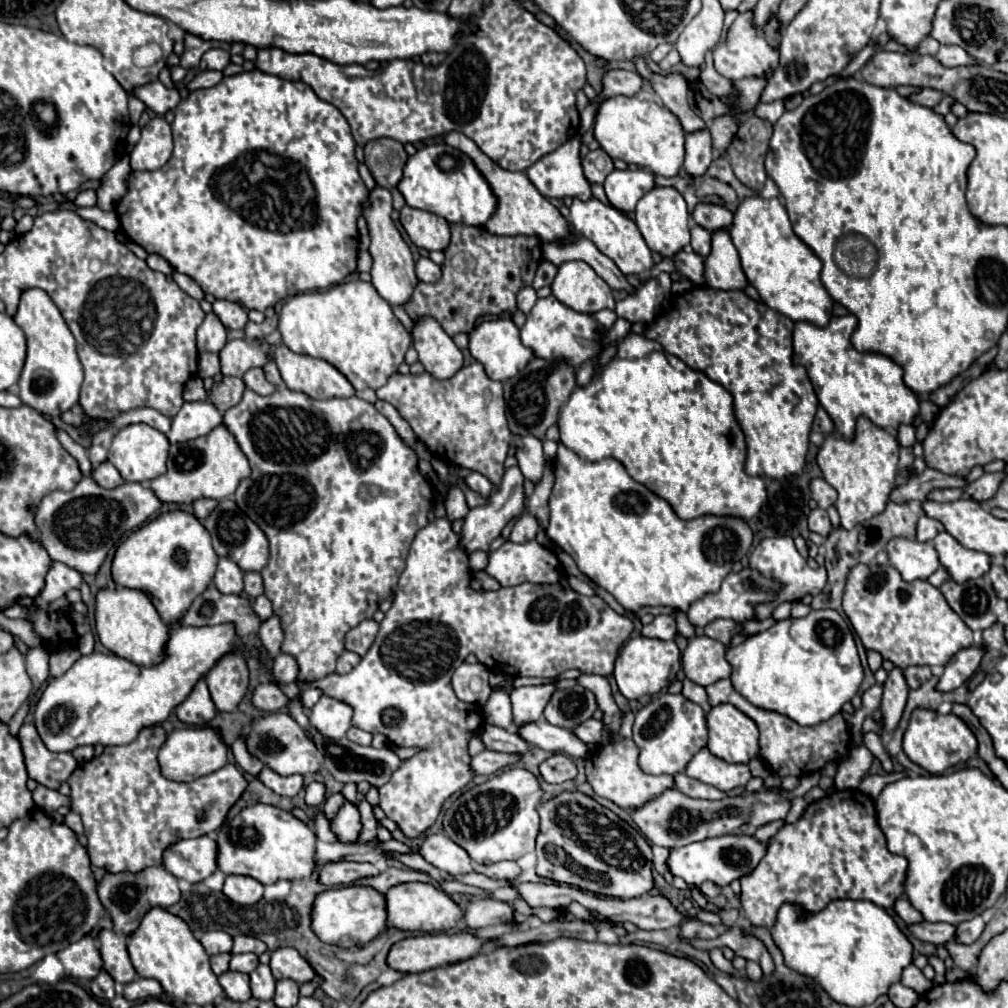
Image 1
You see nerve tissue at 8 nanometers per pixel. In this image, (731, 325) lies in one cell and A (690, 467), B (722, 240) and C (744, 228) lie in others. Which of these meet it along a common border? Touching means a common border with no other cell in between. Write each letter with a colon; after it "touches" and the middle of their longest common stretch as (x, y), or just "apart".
A: touches (721, 386)
B: touches (724, 289)
C: touches (778, 312)

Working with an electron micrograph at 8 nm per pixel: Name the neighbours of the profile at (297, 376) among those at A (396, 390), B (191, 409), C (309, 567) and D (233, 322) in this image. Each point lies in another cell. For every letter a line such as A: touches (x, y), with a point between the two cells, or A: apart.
A: apart
B: apart
C: touches (316, 398)
D: apart

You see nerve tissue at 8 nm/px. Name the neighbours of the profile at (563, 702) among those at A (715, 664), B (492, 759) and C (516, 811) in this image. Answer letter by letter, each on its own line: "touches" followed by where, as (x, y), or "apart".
A: apart
B: apart
C: apart

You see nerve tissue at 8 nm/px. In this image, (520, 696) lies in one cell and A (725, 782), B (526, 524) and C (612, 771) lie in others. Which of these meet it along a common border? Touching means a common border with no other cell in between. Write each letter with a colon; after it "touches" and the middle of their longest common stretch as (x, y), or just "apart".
A: apart
B: apart
C: apart

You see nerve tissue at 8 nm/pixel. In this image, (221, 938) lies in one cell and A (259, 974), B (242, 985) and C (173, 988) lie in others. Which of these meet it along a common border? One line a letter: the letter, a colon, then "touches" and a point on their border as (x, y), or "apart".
A: apart
B: apart
C: touches (203, 947)

